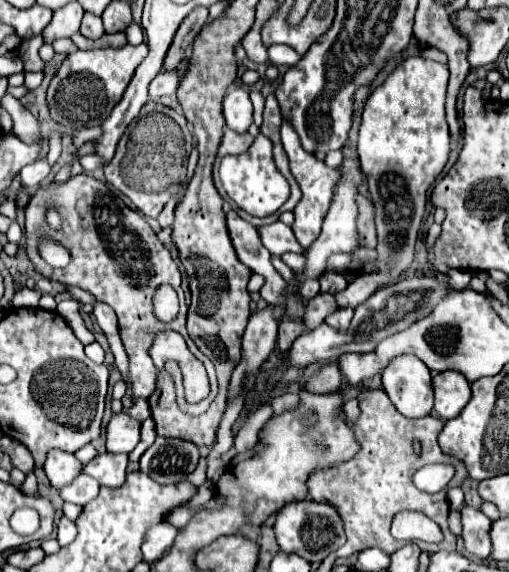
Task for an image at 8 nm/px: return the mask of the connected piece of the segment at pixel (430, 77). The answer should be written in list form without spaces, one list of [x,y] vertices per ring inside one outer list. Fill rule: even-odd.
[[[409,57],[395,67],[395,71],[369,95],[363,107],[361,115],[361,127],[359,127],[359,143],[357,153],[361,161],[361,169],[367,175],[369,193],[375,205],[375,223],[377,223],[377,261],[379,261],[379,273],[377,275],[361,275],[355,283],[351,283],[345,291],[339,291],[335,295],[337,307],[349,307],[355,309],[359,303],[365,303],[367,297],[379,289],[383,283],[399,277],[403,271],[409,269],[413,261],[413,249],[415,239],[421,229],[423,213],[425,213],[425,201],[427,201],[427,189],[433,185],[435,177],[443,171],[447,159],[449,159],[449,129],[445,119],[445,93],[447,93],[447,81],[449,81],[449,69],[443,63],[423,59],[423,57]]]

